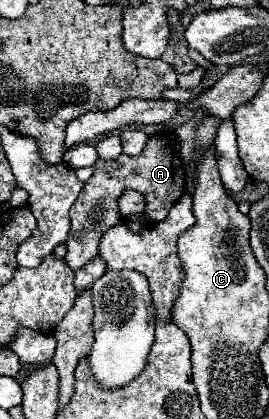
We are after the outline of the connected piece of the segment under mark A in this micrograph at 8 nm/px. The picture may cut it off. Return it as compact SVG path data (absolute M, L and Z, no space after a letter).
M175 134L173 136L151 136L139 156L121 154L115 160L97 160L93 176L85 182L79 198L75 200L69 216L71 230L67 238L67 254L65 262L79 270L93 256L97 256L97 248L101 236L113 228L113 224L121 224L121 214L117 208L117 200L125 190L137 190L147 200L147 216L153 222L161 222L167 218L169 208L185 194L185 170L177 152Z

